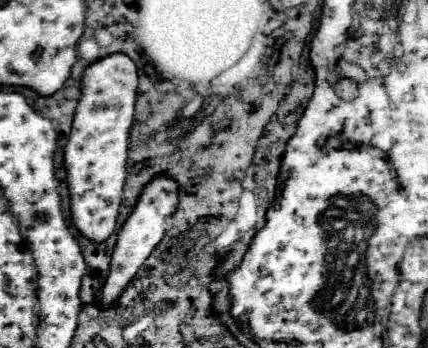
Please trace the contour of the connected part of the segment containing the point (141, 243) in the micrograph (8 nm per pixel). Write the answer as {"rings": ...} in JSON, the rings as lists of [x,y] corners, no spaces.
{"rings":[[[156,174],[148,184],[142,186],[142,192],[140,192],[128,220],[124,222],[122,230],[118,232],[118,240],[116,240],[112,260],[110,260],[110,270],[108,270],[104,286],[100,288],[100,298],[96,302],[96,306],[100,310],[108,310],[116,304],[116,300],[120,298],[120,294],[126,288],[126,280],[130,280],[130,276],[134,276],[136,264],[144,264],[144,260],[150,256],[150,252],[158,246],[158,242],[166,234],[166,220],[176,210],[178,210],[178,182],[172,176]]]}

